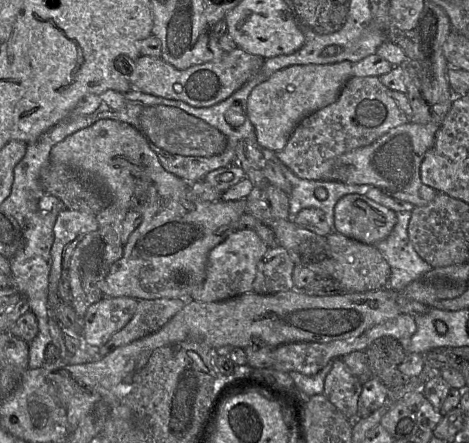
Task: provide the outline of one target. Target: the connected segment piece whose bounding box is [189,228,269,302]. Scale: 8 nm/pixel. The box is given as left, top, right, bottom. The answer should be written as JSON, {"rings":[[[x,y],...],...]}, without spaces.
{"rings":[[[239,228],[233,231],[209,252],[205,278],[189,299],[200,302],[219,302],[253,292],[257,264],[268,249],[269,247],[254,230]]]}

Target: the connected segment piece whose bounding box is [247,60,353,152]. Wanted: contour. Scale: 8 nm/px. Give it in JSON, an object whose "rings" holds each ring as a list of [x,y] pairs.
{"rings":[[[348,60],[334,64],[292,65],[273,73],[254,87],[247,100],[247,115],[254,126],[257,144],[281,151],[296,126],[306,116],[334,103],[352,76],[352,63]]]}

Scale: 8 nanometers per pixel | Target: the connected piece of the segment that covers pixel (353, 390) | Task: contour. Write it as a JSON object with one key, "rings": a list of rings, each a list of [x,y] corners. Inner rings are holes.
{"rings":[[[342,358],[330,363],[324,380],[323,395],[350,421],[358,419],[358,402],[362,384],[351,373]]]}

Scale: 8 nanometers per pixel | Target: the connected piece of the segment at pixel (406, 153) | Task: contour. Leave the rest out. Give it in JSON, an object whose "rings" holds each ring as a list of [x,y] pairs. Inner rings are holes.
{"rings":[[[432,113],[432,120],[427,124],[408,121],[390,129],[370,145],[339,156],[334,163],[333,180],[345,184],[371,185],[397,200],[417,207],[429,204],[437,191],[422,183],[420,166],[425,153],[433,146],[438,127],[439,123]]]}

